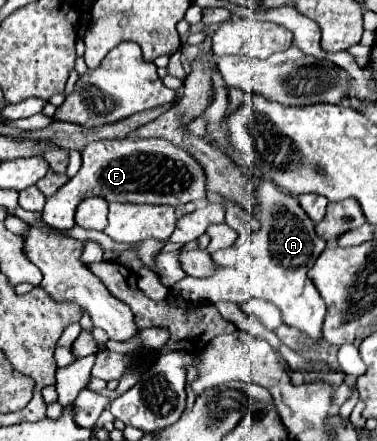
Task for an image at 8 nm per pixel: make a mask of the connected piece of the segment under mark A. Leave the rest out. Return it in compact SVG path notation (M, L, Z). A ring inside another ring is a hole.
M258 180L256 194L260 200L260 212L256 220L262 224L262 228L258 232L252 232L246 239L237 237L234 245L239 257L235 259L235 264L227 266L232 268L220 268L208 278L186 276L178 284L174 284L166 300L170 306L184 306L186 302L216 304L220 300L246 302L250 298L262 298L280 310L282 322L286 326L294 326L314 342L320 342L326 304L308 278L308 270L322 254L326 242L316 236L314 222L300 208L298 200L282 194L274 182Z

